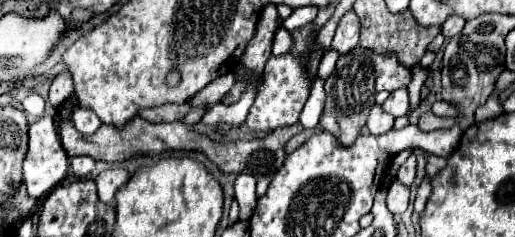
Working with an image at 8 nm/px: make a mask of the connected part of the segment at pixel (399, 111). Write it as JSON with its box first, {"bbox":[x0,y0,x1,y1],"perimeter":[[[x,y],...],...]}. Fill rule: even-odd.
{"bbox":[384,88,410,118],"perimeter":[[[400,88],[400,90],[390,92],[390,96],[388,96],[386,102],[384,102],[384,110],[386,110],[388,114],[392,114],[394,118],[408,114],[408,110],[410,110],[408,90],[406,90],[406,88]]]}

